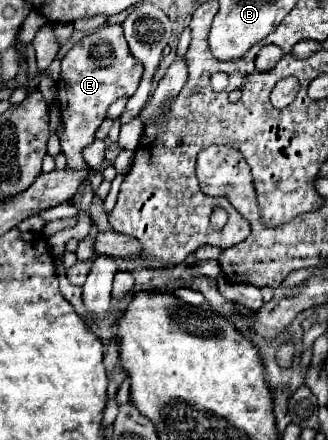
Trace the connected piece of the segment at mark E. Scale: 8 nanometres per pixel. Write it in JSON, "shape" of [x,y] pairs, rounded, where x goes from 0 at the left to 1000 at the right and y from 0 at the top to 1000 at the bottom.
{"shape":[[[366,57],[305,61],[201,120],[177,180],[177,234],[189,252],[183,339],[201,352],[201,384],[262,384],[262,361],[250,352],[256,334],[293,316],[287,302],[323,270],[329,243],[378,216],[409,216],[427,175],[433,148],[402,130],[402,120],[390,120],[390,98],[378,93]]]}

